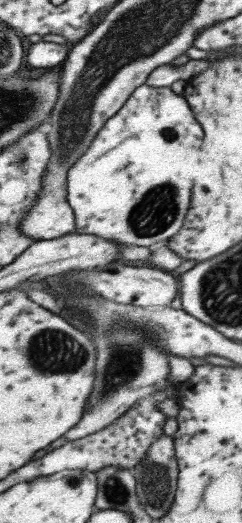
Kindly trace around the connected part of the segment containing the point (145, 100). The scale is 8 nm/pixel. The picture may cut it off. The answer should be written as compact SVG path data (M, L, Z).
M140 85L136 88L126 104L114 117L104 122L95 134L78 166L70 170L67 198L75 210L78 233L100 236L120 245L146 247L162 244L176 234L184 222L190 200L190 184L186 178L186 170L194 164L198 156L202 142L200 128L198 121L192 118L186 100L181 95L170 92L169 87Z

